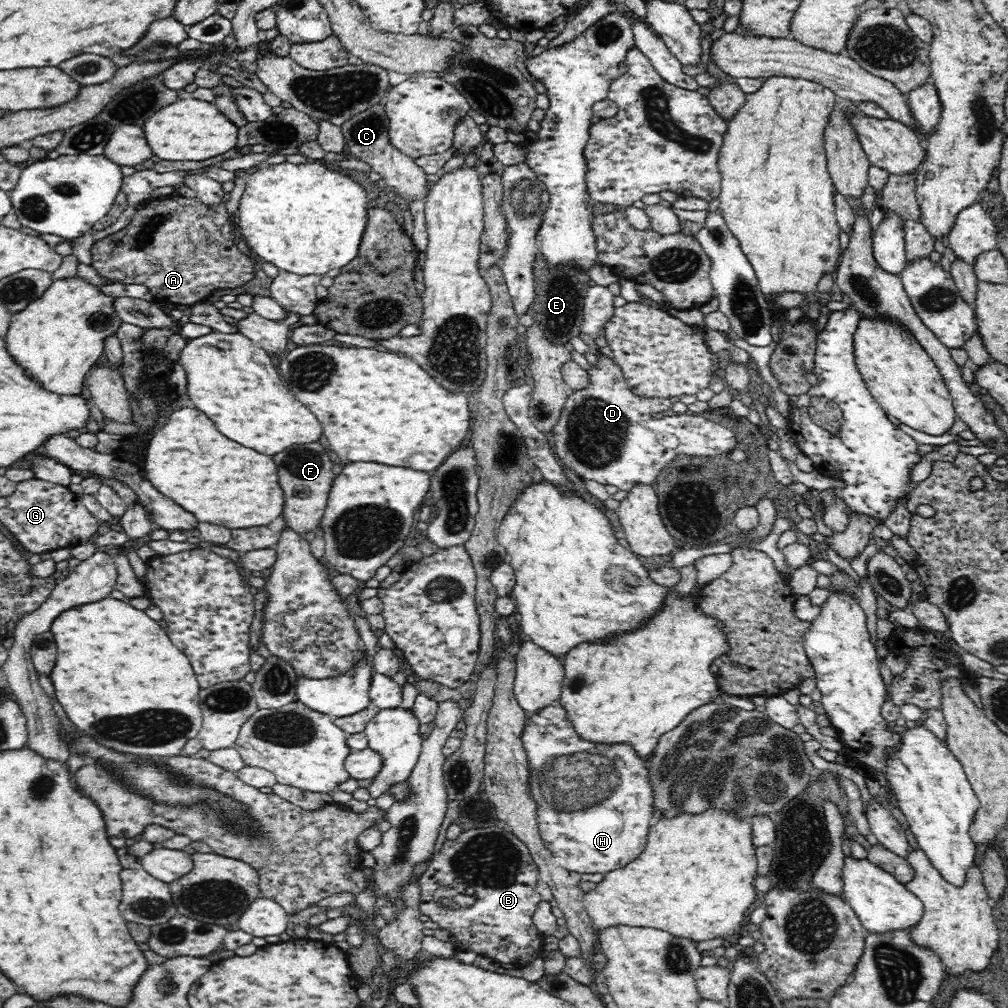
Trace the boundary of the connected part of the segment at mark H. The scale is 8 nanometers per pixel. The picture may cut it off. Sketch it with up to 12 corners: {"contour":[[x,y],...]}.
{"contour":[[564,707],[522,734],[556,864],[605,875],[644,852],[648,760],[587,742]]}

